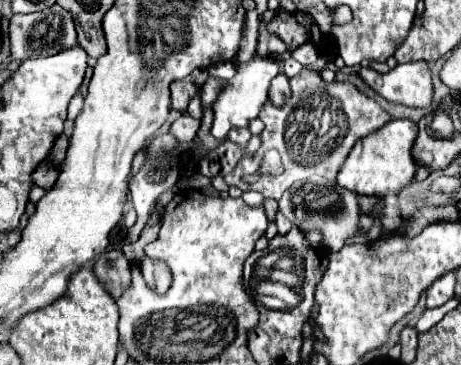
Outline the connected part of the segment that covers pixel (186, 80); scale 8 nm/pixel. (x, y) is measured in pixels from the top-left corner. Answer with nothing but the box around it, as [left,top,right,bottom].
[170,70,208,112]

